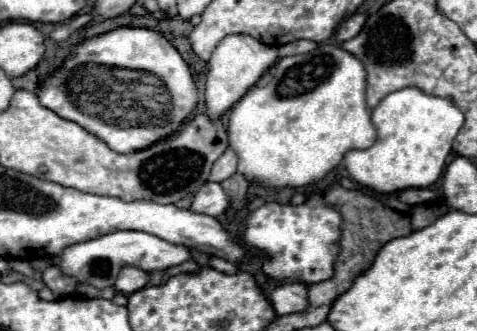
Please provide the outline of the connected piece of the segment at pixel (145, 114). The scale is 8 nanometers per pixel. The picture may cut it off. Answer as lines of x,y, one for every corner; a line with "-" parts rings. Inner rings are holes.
116,28
76,44
64,58
62,66
38,88
38,98
40,104
56,112
60,118
80,124
120,154
144,150
160,138
176,132
198,102
196,86
184,58
160,32
148,28

